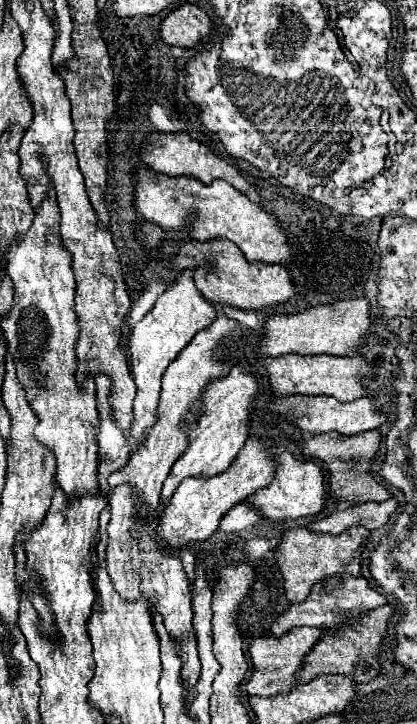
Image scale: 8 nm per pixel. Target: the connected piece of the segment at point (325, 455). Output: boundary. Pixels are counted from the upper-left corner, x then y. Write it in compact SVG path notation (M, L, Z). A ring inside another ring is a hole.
M329 431L329 433L319 433L307 439L303 445L303 455L307 459L319 459L325 465L329 473L329 493L333 499L341 499L347 503L385 501L391 497L391 493L377 481L371 481L371 475L369 475L371 459L379 449L379 441L381 441L379 431L363 431L351 437L341 435L337 431Z

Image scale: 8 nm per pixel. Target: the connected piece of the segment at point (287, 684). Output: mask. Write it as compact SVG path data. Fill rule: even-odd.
M295 627L281 637L255 637L255 639L251 639L247 651L249 651L251 665L253 665L253 673L251 673L251 679L247 681L247 687L245 687L247 695L273 697L277 693L283 693L283 691L289 691L291 687L295 687L297 685L295 673L299 671L305 653L309 653L313 643L321 639L319 635L321 635L321 629Z

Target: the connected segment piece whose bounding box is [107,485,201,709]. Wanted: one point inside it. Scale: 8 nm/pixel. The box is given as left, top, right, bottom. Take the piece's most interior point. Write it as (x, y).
(141, 568)

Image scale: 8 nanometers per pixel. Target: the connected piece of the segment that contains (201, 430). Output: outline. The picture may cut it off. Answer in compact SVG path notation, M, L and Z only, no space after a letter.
M233 367L227 377L221 377L221 379L217 379L217 381L209 383L207 389L201 391L201 413L199 413L195 425L193 425L191 429L187 429L185 421L179 423L179 427L181 427L183 433L187 435L187 451L175 461L175 465L173 465L171 471L169 471L169 477L167 477L165 483L163 483L163 491L161 491L161 501L163 501L163 503L171 499L171 495L175 493L177 485L179 485L183 479L187 479L187 477L203 477L203 479L207 479L207 477L219 475L221 471L225 471L225 469L231 465L231 461L237 457L239 449L243 447L243 443L245 443L245 439L247 439L249 405L251 405L255 393L257 393L257 381L255 381L249 373L245 373L241 367Z

